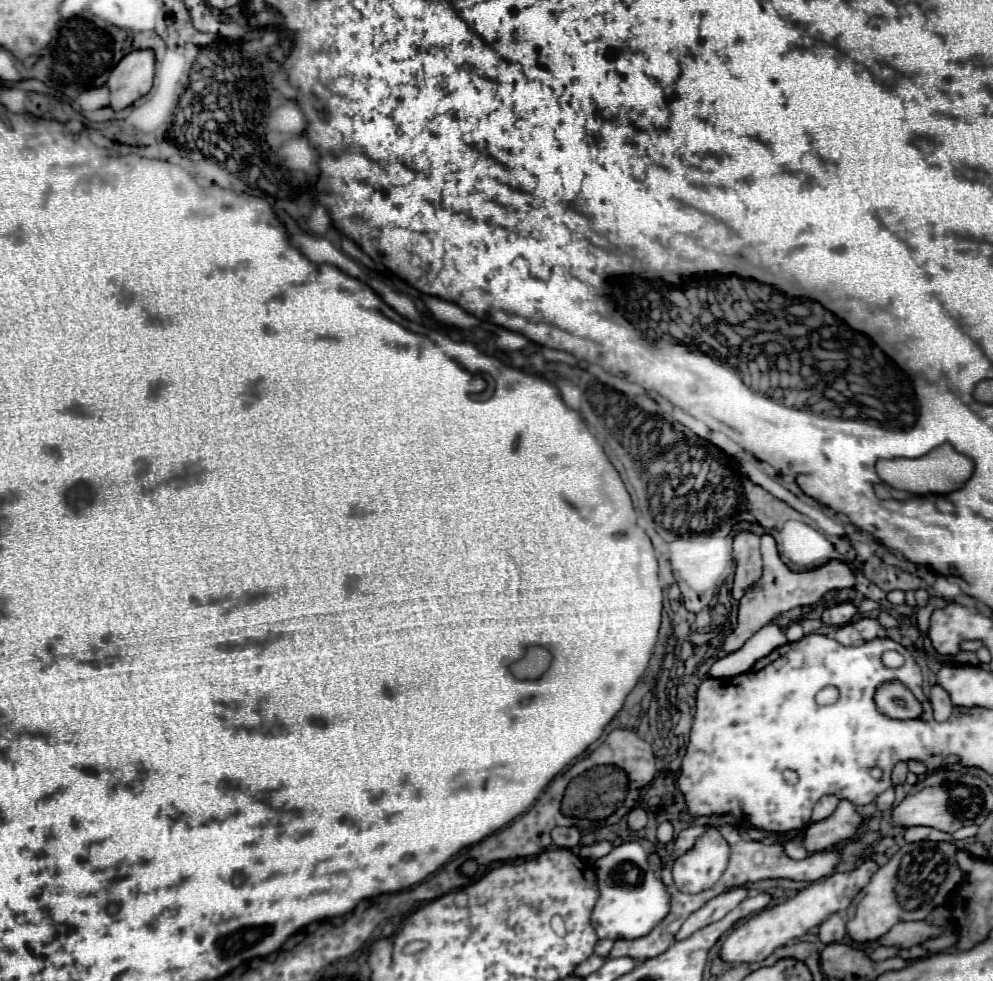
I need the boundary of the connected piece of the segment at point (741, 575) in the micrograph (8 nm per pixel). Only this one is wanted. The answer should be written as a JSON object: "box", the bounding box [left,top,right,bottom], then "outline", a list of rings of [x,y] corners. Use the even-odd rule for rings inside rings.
{"box":[733,533,761,599],"outline":[[[739,533],[733,543],[733,555],[735,555],[735,585],[733,585],[733,597],[741,599],[745,589],[761,577],[761,553],[759,553],[759,537],[751,533]]]}

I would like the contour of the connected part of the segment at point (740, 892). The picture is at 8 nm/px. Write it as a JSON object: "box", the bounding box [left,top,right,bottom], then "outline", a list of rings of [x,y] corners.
{"box":[677,887,749,939],"outline":[[[733,887],[717,897],[713,897],[711,901],[707,901],[701,909],[697,909],[695,913],[691,913],[685,921],[685,925],[679,929],[677,939],[685,939],[689,935],[693,935],[697,929],[719,921],[721,917],[725,917],[733,907],[737,907],[745,897],[749,895],[747,887]]]}

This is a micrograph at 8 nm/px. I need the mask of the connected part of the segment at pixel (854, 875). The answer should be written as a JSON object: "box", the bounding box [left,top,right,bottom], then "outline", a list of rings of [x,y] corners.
{"box":[721,859,877,963],"outline":[[[865,859],[859,867],[845,873],[833,873],[829,877],[823,877],[819,881],[809,883],[805,889],[801,889],[795,897],[787,899],[785,903],[779,903],[775,907],[767,907],[761,913],[753,915],[749,921],[739,925],[721,947],[721,957],[731,963],[755,963],[767,959],[777,947],[783,947],[787,941],[799,939],[805,935],[811,927],[821,925],[831,913],[843,913],[849,907],[849,901],[857,895],[861,887],[869,883],[869,877],[877,871],[877,863],[873,859]]]}

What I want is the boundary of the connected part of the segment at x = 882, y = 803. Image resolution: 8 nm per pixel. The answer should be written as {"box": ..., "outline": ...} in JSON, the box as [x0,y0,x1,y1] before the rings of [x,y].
{"box":[875,787,895,811],"outline":[[[889,787],[887,791],[883,791],[877,799],[875,799],[875,803],[877,803],[877,807],[881,809],[881,811],[889,811],[891,807],[893,807],[893,801],[895,801],[895,793],[893,793],[893,787]]]}

